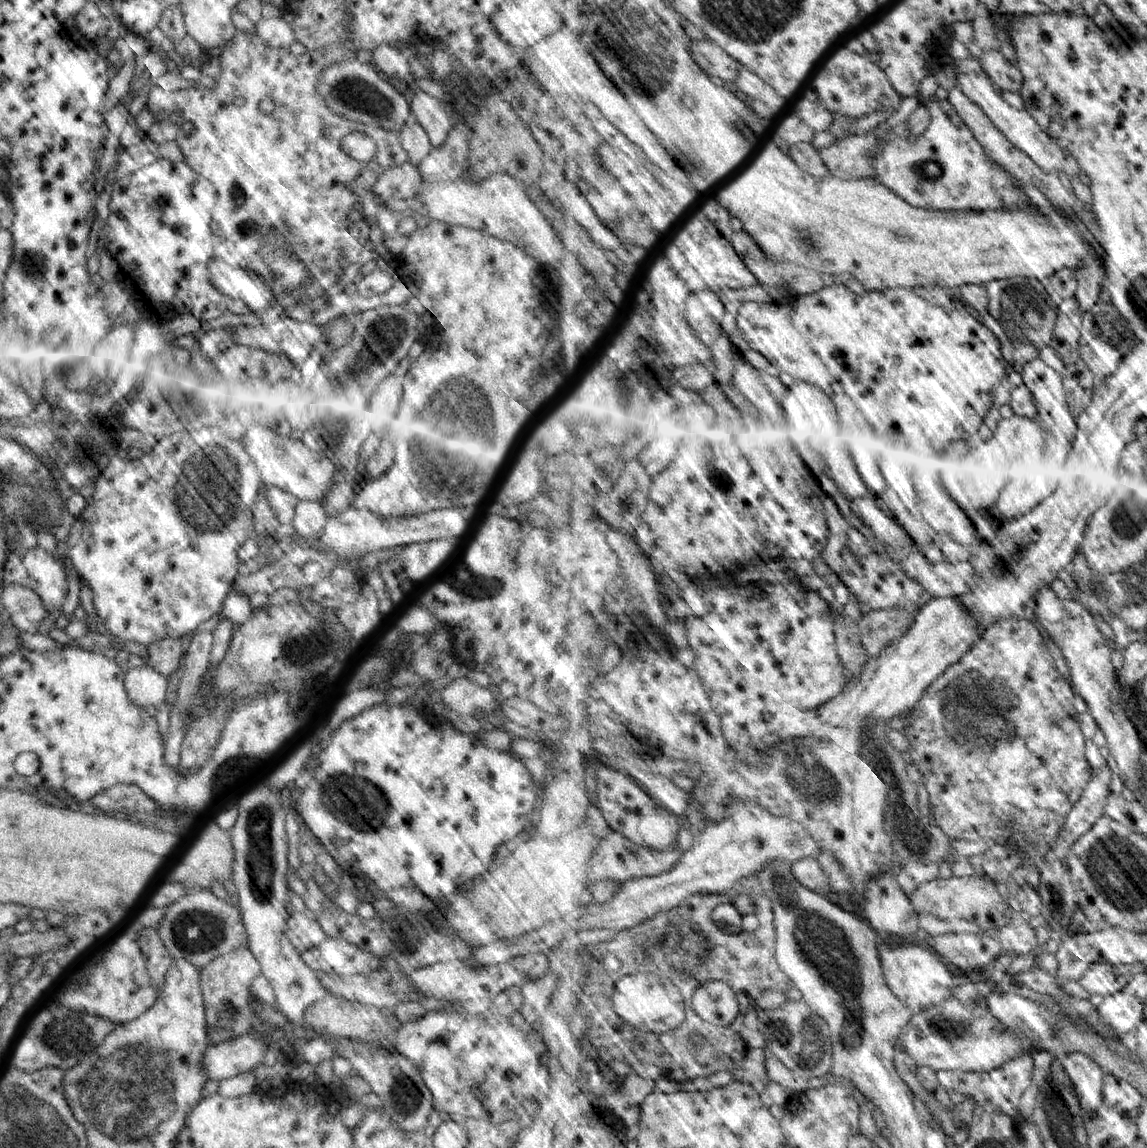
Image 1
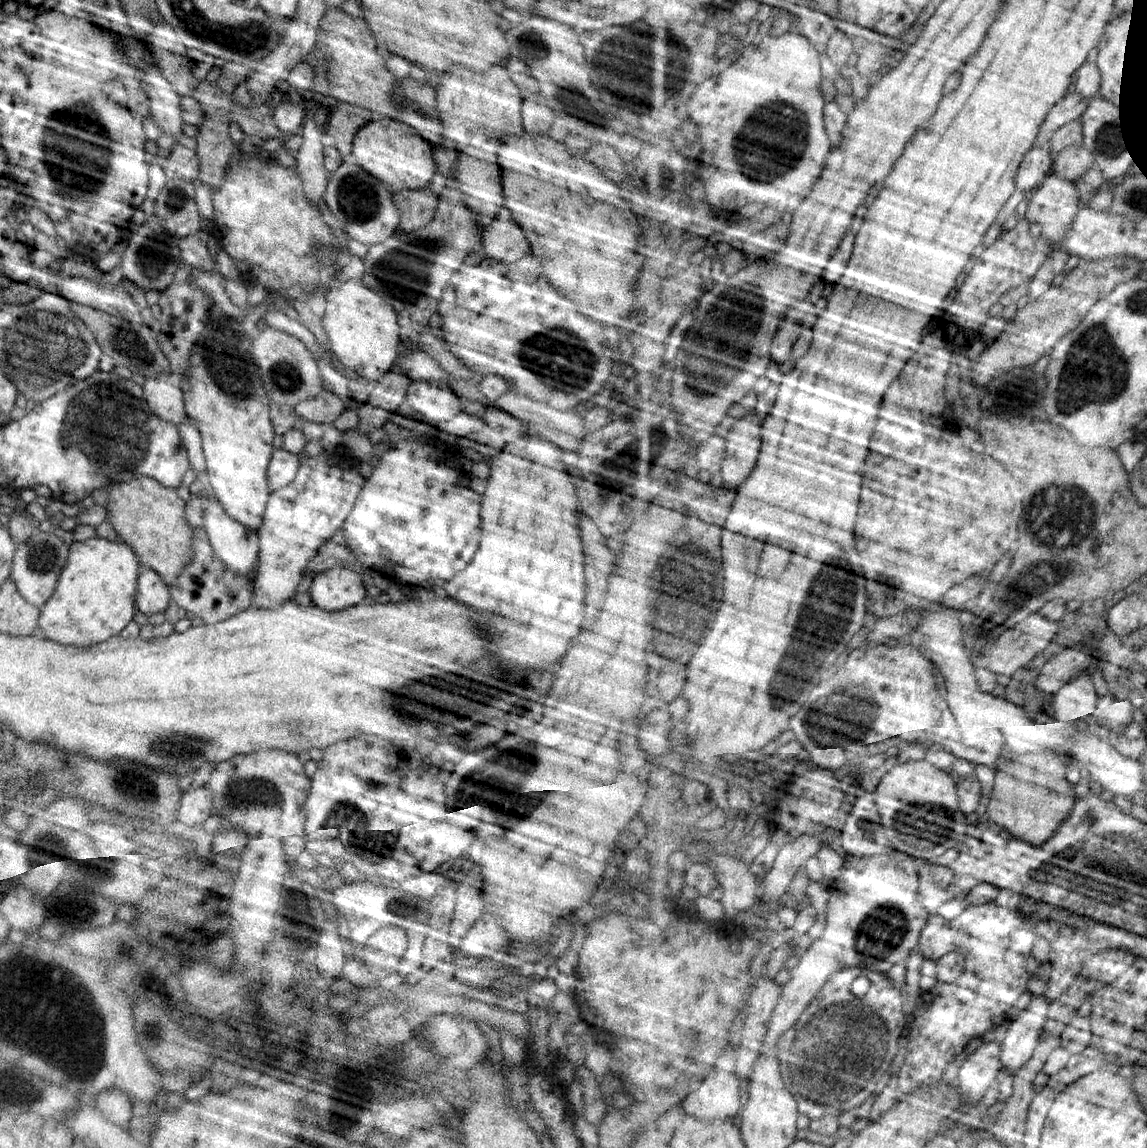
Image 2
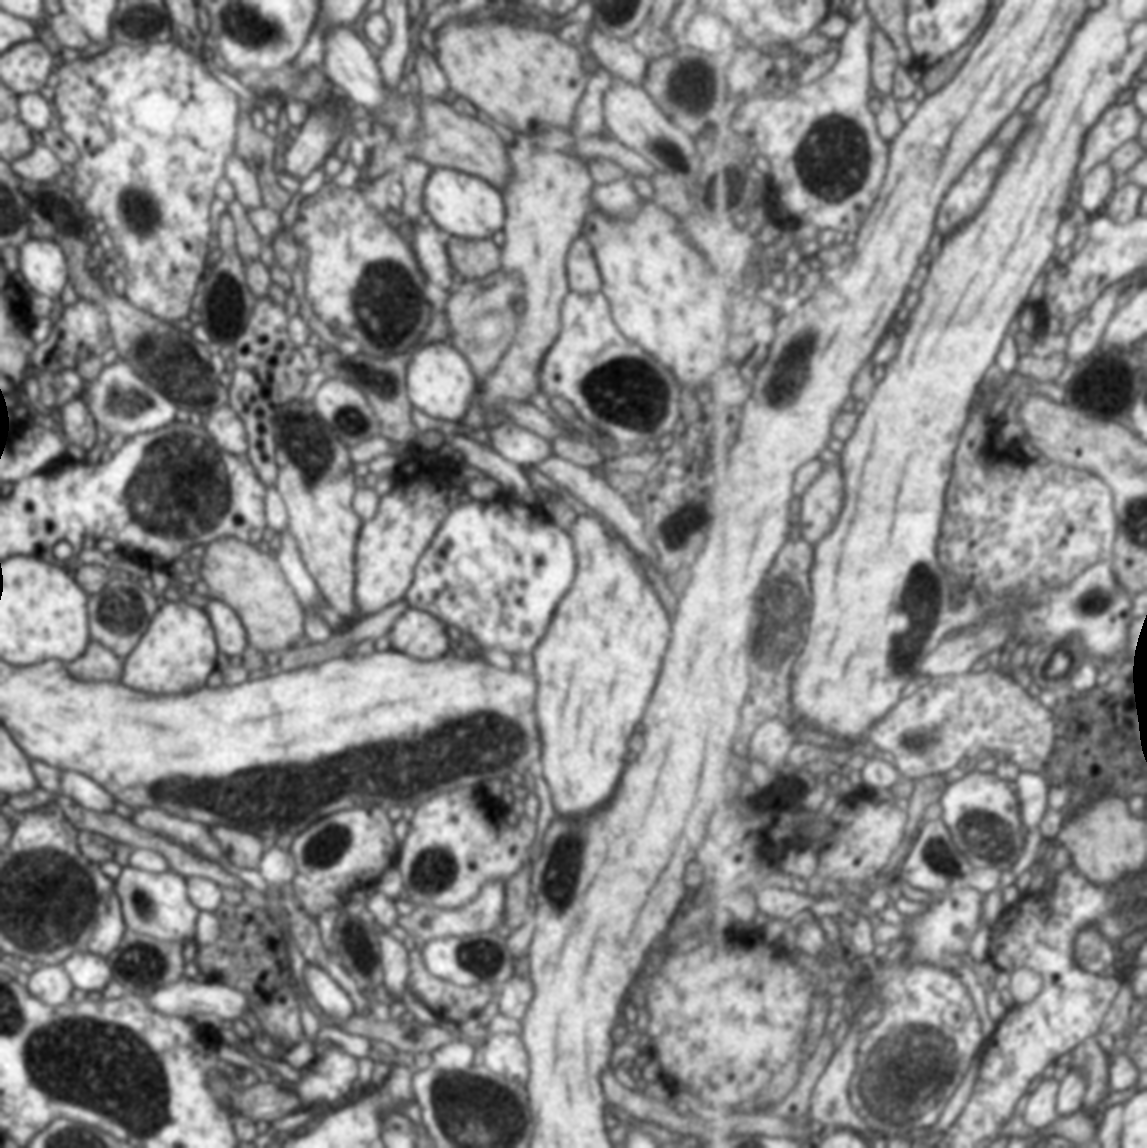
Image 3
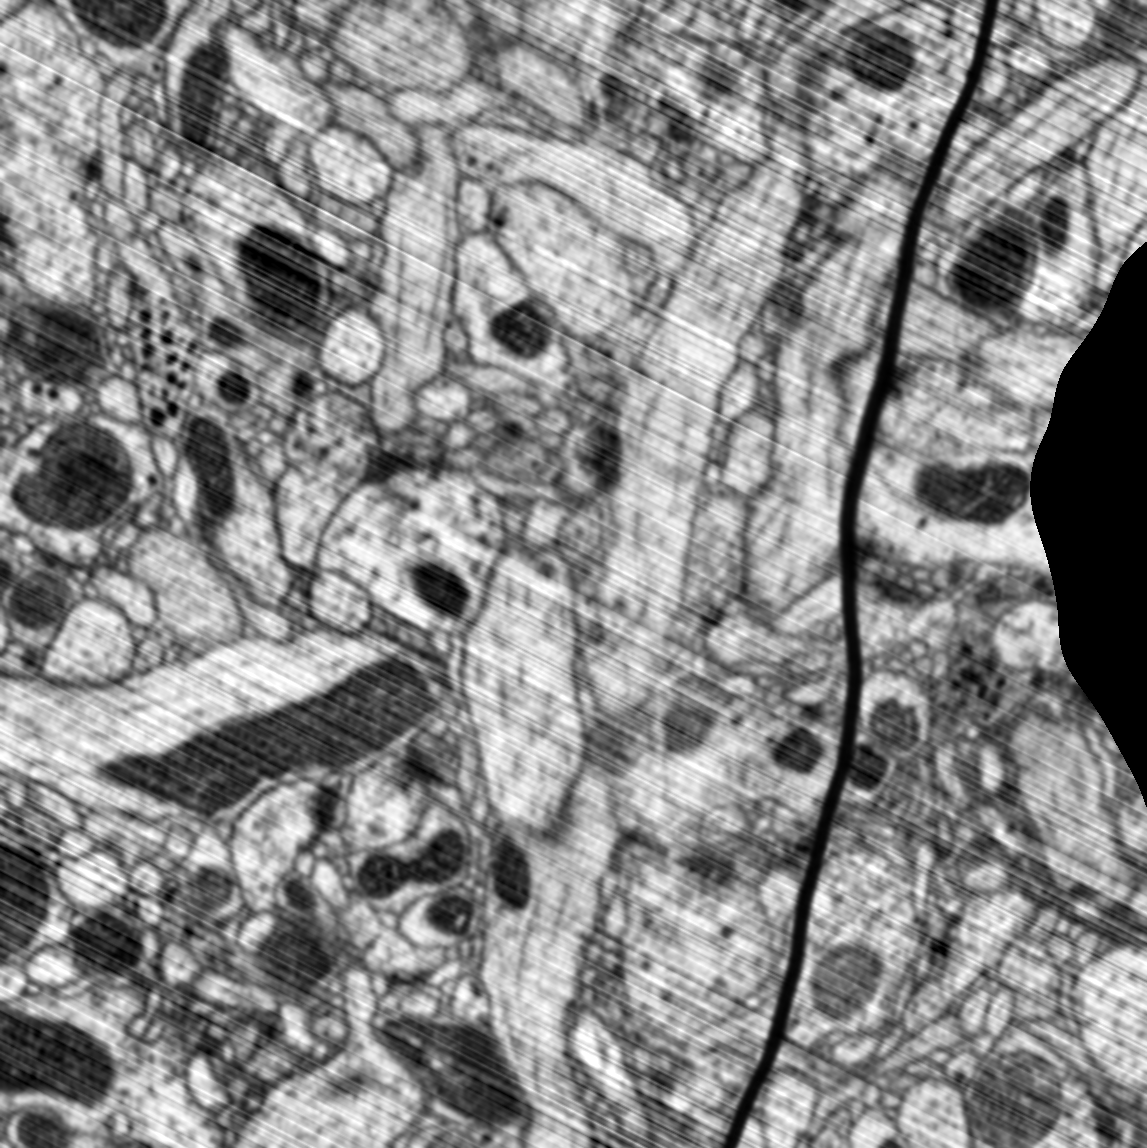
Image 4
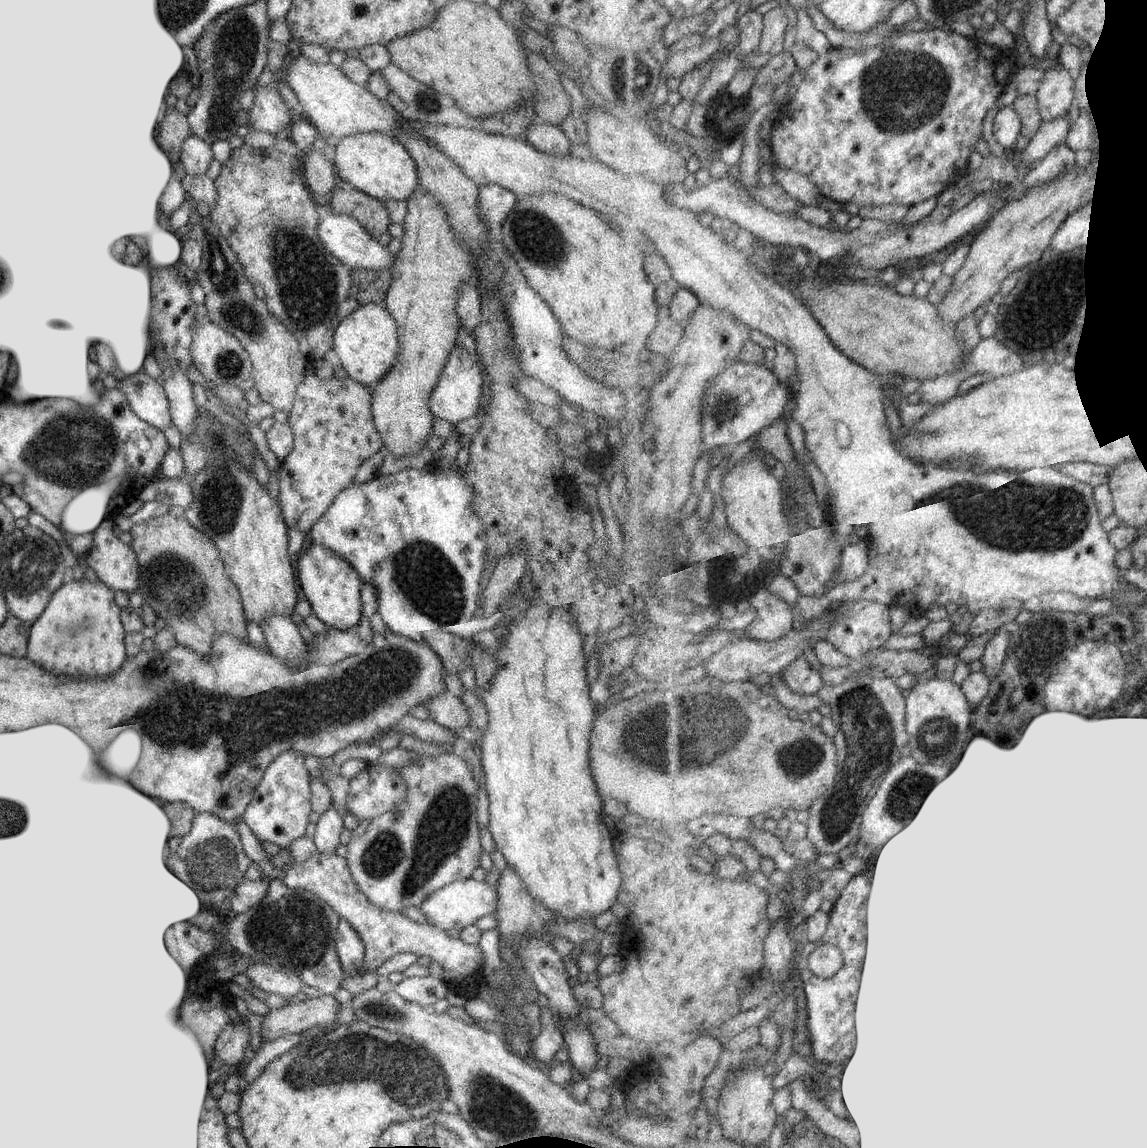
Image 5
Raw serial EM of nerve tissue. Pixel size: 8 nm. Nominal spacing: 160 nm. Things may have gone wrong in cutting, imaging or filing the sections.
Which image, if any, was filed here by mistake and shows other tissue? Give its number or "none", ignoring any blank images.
1

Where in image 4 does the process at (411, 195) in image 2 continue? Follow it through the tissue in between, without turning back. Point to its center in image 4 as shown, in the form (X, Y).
(354, 222)

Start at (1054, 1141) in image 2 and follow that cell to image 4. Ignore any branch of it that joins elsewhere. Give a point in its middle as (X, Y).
(1133, 1006)

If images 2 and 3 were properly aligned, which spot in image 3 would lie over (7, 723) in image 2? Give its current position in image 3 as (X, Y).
(96, 776)

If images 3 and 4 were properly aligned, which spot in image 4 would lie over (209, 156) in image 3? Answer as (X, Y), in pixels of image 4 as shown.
(86, 137)

